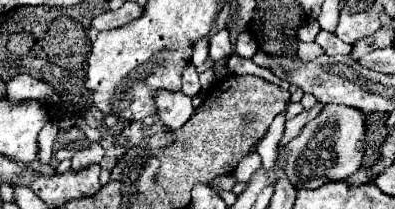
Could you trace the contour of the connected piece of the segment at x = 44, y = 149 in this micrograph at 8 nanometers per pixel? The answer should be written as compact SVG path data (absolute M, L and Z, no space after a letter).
M51 122L47 123L38 135L38 158L42 164L49 164L53 155L53 144L59 129Z

